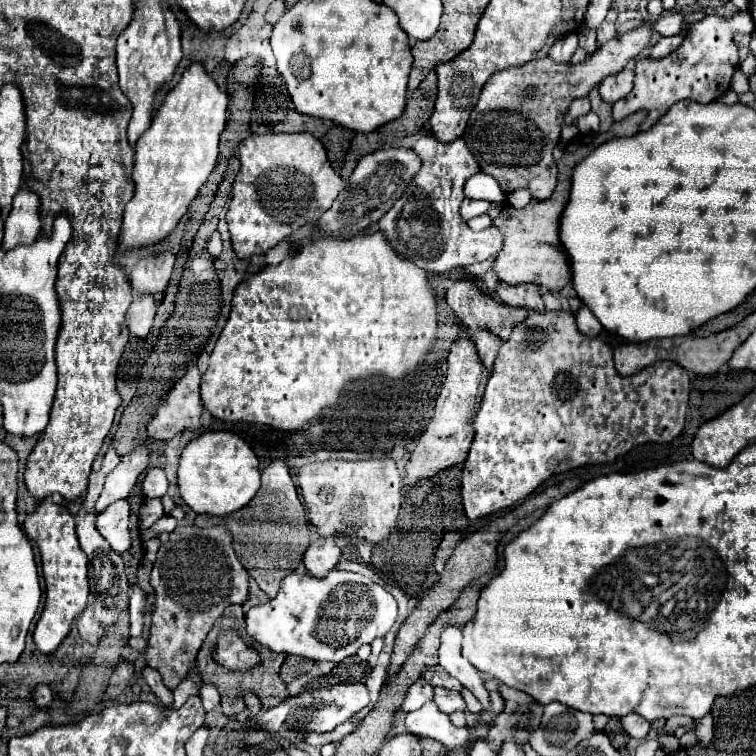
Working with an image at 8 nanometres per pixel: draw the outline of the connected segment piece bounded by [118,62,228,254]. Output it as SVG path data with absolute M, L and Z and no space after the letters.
M200 62L190 64L180 82L164 96L150 128L138 138L132 170L134 196L126 204L118 252L140 250L162 242L188 212L200 186L208 180L218 160L220 134L226 128L228 94L208 76Z

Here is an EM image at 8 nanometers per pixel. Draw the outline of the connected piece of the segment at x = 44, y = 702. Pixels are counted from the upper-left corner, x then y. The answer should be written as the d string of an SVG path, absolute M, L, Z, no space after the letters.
M38 684L36 690L34 690L34 702L36 702L38 706L46 708L46 706L50 706L52 700L54 700L54 696L52 696L50 686L46 686L46 684Z

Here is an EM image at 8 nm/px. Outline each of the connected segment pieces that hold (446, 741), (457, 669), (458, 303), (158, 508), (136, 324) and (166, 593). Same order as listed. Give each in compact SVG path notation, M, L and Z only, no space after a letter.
M434 700L426 702L420 710L406 714L406 730L442 742L446 748L468 744L468 728L456 728L450 716L444 714Z
M448 626L442 632L442 644L438 650L438 658L440 658L440 666L454 676L464 688L472 690L474 696L482 702L482 708L488 710L490 702L488 702L488 690L484 688L484 682L480 678L480 672L460 654L460 642L462 642L462 634L458 626Z
M456 280L454 286L446 292L446 302L460 318L464 326L474 328L490 328L502 340L508 340L514 324L526 320L528 308L512 308L504 302L494 300L484 294L474 280Z
M154 498L154 500L146 500L140 508L140 514L138 514L138 520L140 520L140 530L146 532L158 518L164 516L164 510L162 510L162 502L160 498Z
M138 296L126 312L126 324L130 336L144 340L152 328L154 314L156 314L156 300L150 300L150 296Z
M178 526L158 550L150 584L156 592L156 608L152 612L146 664L156 668L164 684L174 690L196 662L202 642L224 610L248 600L248 574L232 550L226 528Z

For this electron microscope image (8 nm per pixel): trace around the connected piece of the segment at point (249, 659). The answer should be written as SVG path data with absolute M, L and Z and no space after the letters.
M227 630L217 639L214 660L230 670L246 670L258 664L258 654L250 646L241 642L241 638L234 630Z

